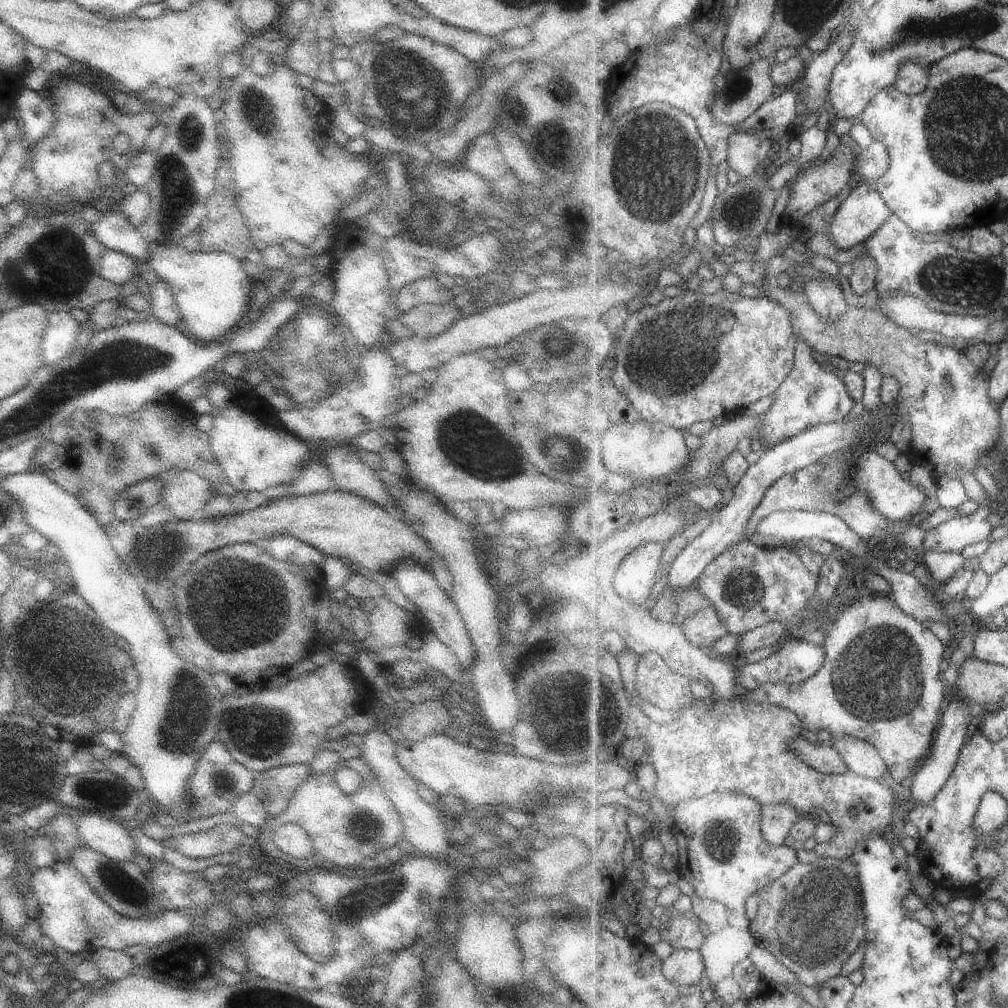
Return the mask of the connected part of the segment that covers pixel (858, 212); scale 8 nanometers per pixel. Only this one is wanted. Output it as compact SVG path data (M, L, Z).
M858 181L857 185L844 197L841 206L834 215L832 224L829 224L828 237L838 250L850 249L858 244L862 245L874 237L884 224L891 220L892 214L887 199L873 184Z

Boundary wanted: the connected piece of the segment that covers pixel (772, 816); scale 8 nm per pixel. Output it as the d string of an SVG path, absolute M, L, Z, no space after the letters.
M771 804L764 807L764 836L774 846L786 845L786 838L801 819L800 812L792 804Z

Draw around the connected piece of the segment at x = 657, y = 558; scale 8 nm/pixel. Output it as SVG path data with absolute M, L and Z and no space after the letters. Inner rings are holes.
M648 542L634 552L620 566L616 572L616 590L622 598L646 604L646 600L652 594L652 588L656 584L658 568L662 564L664 544L662 542Z

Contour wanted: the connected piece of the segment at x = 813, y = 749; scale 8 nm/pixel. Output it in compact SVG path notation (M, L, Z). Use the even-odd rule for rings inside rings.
M798 736L792 740L792 746L796 746L796 754L807 762L812 768L826 774L844 774L850 770L850 766L844 762L842 754L833 748L833 745L824 746L816 744L804 736Z

